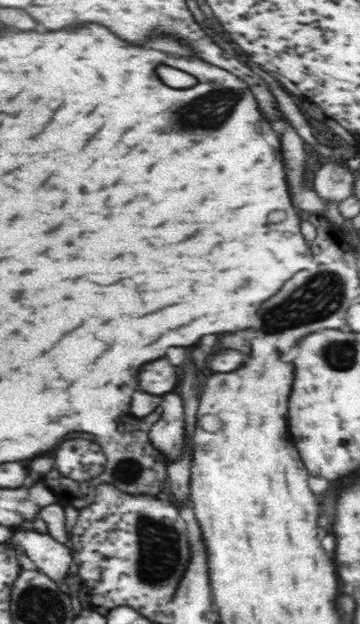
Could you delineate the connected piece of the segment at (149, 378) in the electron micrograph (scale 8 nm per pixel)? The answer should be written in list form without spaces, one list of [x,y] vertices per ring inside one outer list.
[[[167,357],[155,359],[151,361],[151,365],[147,365],[147,369],[139,371],[139,385],[145,387],[147,393],[155,395],[169,393],[177,385],[175,367],[167,361]]]

